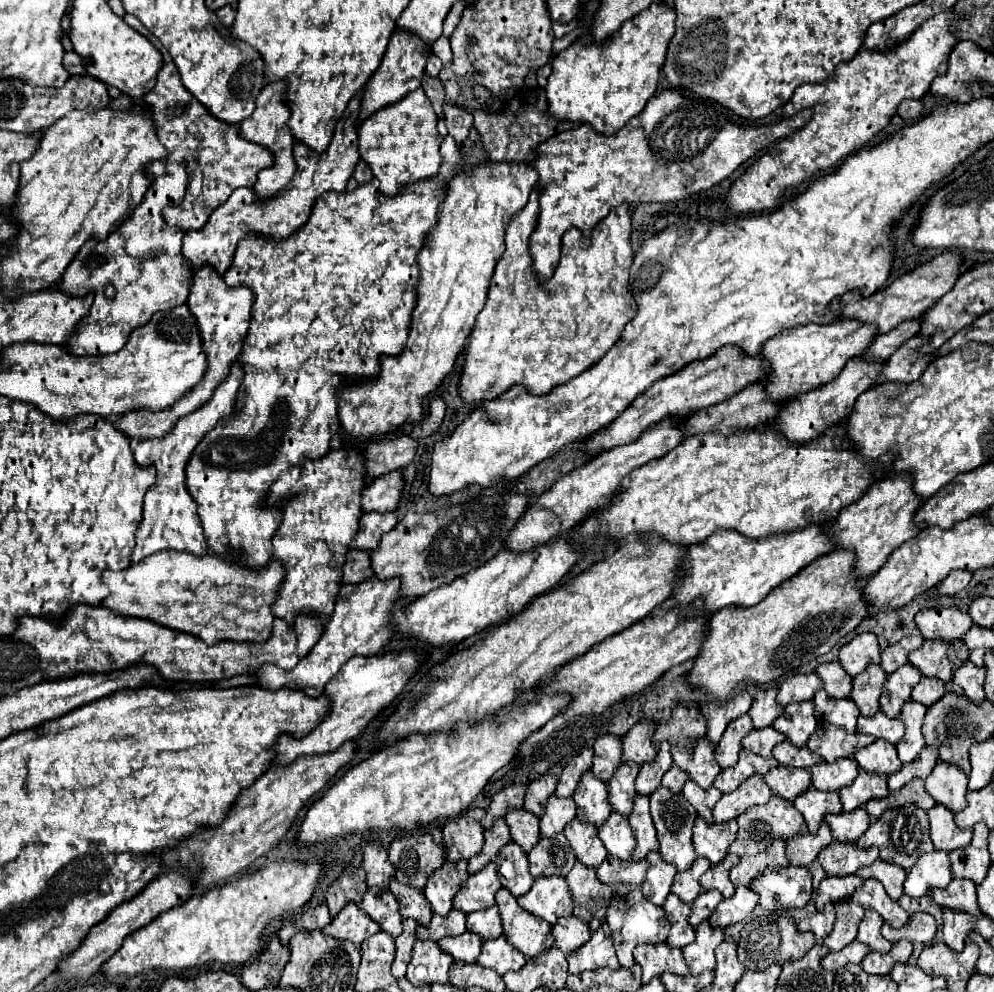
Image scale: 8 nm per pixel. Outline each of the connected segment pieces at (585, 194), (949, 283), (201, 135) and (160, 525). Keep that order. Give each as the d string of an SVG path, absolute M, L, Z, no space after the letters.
M664 90L646 104L646 108L634 116L624 128L620 128L614 136L600 136L592 132L590 124L582 124L574 130L560 132L552 136L544 144L536 148L538 160L532 166L540 172L538 184L542 184L540 194L540 218L534 234L530 236L530 254L534 260L534 270L542 280L552 276L554 266L558 264L560 238L568 228L580 228L582 232L590 232L608 212L610 208L630 202L630 206L638 206L644 202L674 202L686 196L692 196L700 190L712 188L714 184L728 178L740 164L756 156L768 144L796 130L792 122L780 124L740 124L734 120L734 114L714 100L706 98L684 98L674 90Z
M942 252L932 262L922 264L912 272L906 272L904 276L896 278L890 286L874 292L874 296L870 296L870 298L862 298L858 292L844 294L840 302L832 304L832 310L838 310L838 306L842 306L842 310L844 310L842 318L864 320L866 324L876 322L880 328L880 334L884 334L890 328L898 326L900 322L920 318L928 308L932 308L936 304L936 300L940 300L946 292L950 292L960 276L960 266L962 266L960 256L956 256L952 252Z
M125 13L123 19L130 27L147 37L153 44L156 44L156 48L160 50L160 54L162 54L162 58L164 58L164 66L162 66L162 70L158 72L158 82L156 82L156 86L140 100L140 104L142 104L144 108L148 108L150 114L152 114L158 140L160 140L162 146L168 150L168 154L172 154L176 148L188 148L188 150L194 150L194 148L196 148L196 150L200 150L200 158L198 158L198 160L192 160L192 162L186 162L186 170L188 170L188 172L196 172L196 170L200 168L200 172L204 174L202 196L200 196L200 214L192 214L192 216L196 216L196 218L202 218L202 224L200 224L200 220L196 222L198 226L194 226L192 222L188 222L188 228L184 228L184 230L202 228L202 226L204 226L204 218L206 218L206 214L208 214L208 212L202 212L204 206L208 206L208 210L214 210L218 204L222 204L222 202L228 200L228 196L230 196L230 192L234 192L234 188L242 188L242 186L252 188L254 182L256 182L258 172L260 172L262 168L268 168L268 166L272 164L272 156L270 156L270 152L268 152L266 148L260 148L258 144L252 144L252 142L242 140L242 138L238 136L238 132L236 132L234 126L228 126L228 124L220 122L218 118L214 118L190 92L186 92L186 88L184 88L184 84L182 84L182 80L180 80L180 76L178 76L178 70L176 70L176 66L174 66L170 54L164 50L164 46L160 44L160 41L140 22L140 20L138 20L138 18L136 18L136 16Z
M238 362L232 364L232 370L226 378L226 382L222 382L218 386L218 390L214 390L212 398L198 408L196 412L184 416L178 420L178 424L174 426L174 430L160 438L160 440L142 440L142 442L132 442L132 452L134 452L134 460L138 466L154 466L156 468L156 486L146 494L144 498L144 518L142 524L138 528L138 536L136 536L136 546L132 552L130 562L136 564L142 558L162 552L162 550L178 550L178 552L190 552L196 556L204 556L208 554L208 546L202 534L202 526L196 514L196 504L192 500L192 496L186 490L186 464L188 458L192 454L192 450L196 448L196 444L202 440L202 436L212 430L216 426L216 422L224 416L232 414L234 408L234 398L238 392L238 386L242 382L242 368Z

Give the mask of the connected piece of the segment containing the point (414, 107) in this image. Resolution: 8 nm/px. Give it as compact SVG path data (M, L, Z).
M418 88L404 96L400 102L378 110L358 130L360 158L370 166L374 178L380 181L380 192L394 196L401 186L408 186L418 180L434 178L440 170L442 136L436 130L436 114L424 90Z

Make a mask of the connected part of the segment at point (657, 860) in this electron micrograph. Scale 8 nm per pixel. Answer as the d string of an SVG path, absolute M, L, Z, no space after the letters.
M650 852L650 856L646 856L646 860L648 860L650 868L648 868L648 874L642 884L644 898L656 906L662 906L666 896L670 894L670 886L672 886L674 874L678 870L670 862L662 860L662 856L658 852Z

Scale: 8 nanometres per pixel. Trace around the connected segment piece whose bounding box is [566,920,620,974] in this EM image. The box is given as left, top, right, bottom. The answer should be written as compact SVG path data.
M590 920L590 940L582 944L582 948L576 948L568 958L570 964L570 974L582 974L586 970L596 970L596 968L610 968L618 970L618 958L612 946L612 932L606 922L602 920Z

